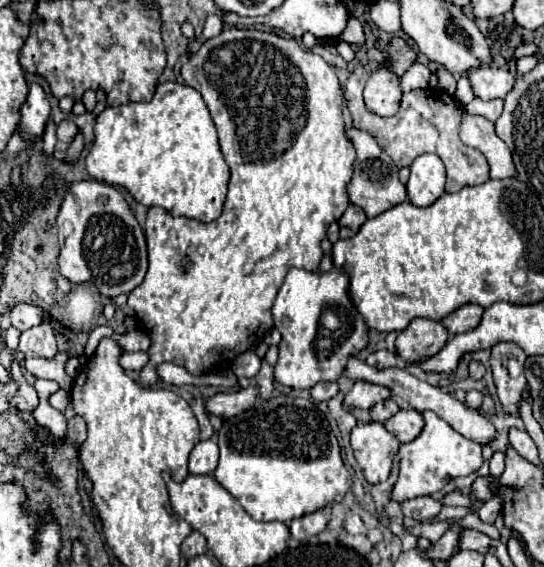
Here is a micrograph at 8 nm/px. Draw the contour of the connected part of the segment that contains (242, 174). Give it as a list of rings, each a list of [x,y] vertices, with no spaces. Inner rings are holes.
[[[224,28],[186,60],[182,78],[202,94],[232,176],[222,216],[206,226],[192,226],[192,218],[174,216],[158,206],[148,210],[144,228],[150,266],[144,282],[128,296],[128,306],[152,338],[150,362],[140,372],[146,386],[158,384],[154,366],[160,362],[180,364],[198,376],[206,370],[220,370],[216,366],[228,366],[238,354],[264,340],[272,330],[270,308],[288,268],[318,270],[326,230],[348,208],[346,184],[356,156],[342,120],[344,92],[336,72],[298,40],[260,30]]]

